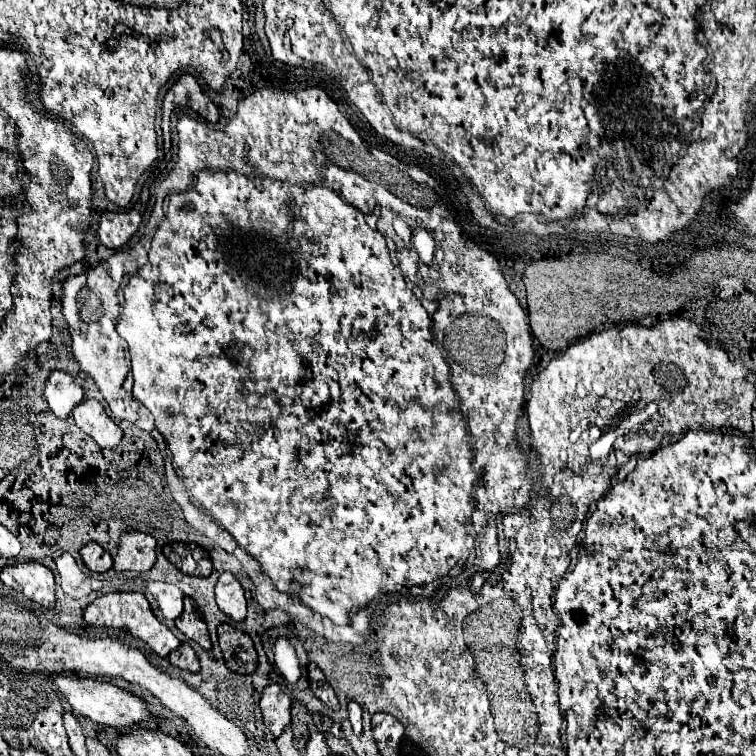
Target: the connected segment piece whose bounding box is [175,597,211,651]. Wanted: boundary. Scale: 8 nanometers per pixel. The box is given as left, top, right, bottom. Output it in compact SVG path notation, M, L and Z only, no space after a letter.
M185 597L185 609L183 609L181 617L175 619L175 625L177 625L177 629L179 629L185 637L189 637L189 639L193 639L195 643L199 643L205 651L211 649L207 625L205 625L201 613L195 609L195 601L191 601L189 597Z

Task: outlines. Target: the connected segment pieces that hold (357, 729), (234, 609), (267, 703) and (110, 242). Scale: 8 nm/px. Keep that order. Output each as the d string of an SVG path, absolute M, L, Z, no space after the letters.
M351 701L349 705L347 705L347 713L349 713L349 721L351 721L351 727L353 727L353 733L355 735L359 735L361 733L361 715L363 715L363 711L361 711L361 707L355 703L355 701Z
M221 573L217 587L215 587L215 597L219 609L229 615L233 621L243 621L245 619L245 595L241 583L231 575L231 573Z
M277 683L269 685L263 695L261 695L261 713L263 713L263 723L265 727L279 737L283 729L291 723L291 699L287 693L281 691Z
M133 205L129 213L107 211L103 213L99 223L99 239L105 247L119 249L139 229L139 223L141 223L141 205Z

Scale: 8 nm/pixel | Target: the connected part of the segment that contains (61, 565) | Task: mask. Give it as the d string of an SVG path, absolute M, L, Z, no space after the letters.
M63 553L57 559L57 569L59 569L59 575L61 575L63 593L73 597L73 599L87 597L89 593L93 593L95 589L99 589L103 585L103 581L97 581L97 579L85 575L77 567L77 561L75 561L75 557L71 553Z

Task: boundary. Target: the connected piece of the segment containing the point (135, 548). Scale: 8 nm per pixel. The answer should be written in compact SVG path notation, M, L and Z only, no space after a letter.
M129 531L123 535L119 553L113 559L115 571L137 571L145 573L155 565L155 545L157 541L151 535L143 535L139 531Z

